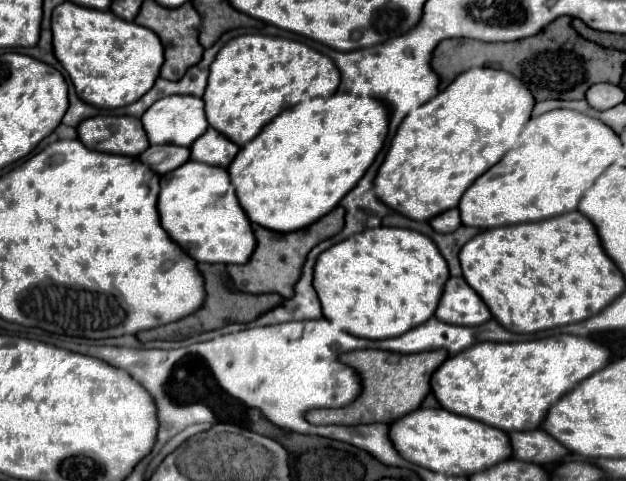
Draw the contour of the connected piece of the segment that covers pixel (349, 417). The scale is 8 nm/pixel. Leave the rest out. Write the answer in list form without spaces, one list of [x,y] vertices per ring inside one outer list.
[[[362,349],[342,353],[340,361],[350,365],[362,377],[362,395],[340,409],[314,409],[306,413],[306,419],[312,425],[362,425],[362,423],[390,423],[396,421],[416,409],[420,409],[422,401],[430,393],[430,377],[432,373],[448,359],[444,349],[402,355],[394,351],[380,349]]]

